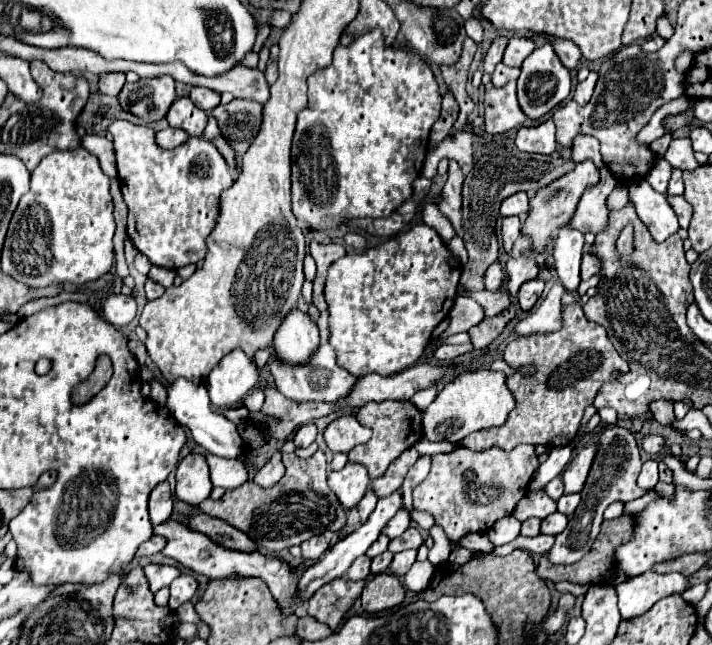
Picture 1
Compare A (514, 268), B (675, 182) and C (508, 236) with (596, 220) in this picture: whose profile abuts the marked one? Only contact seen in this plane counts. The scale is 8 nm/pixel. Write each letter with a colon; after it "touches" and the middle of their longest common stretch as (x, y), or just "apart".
A: apart
B: apart
C: apart

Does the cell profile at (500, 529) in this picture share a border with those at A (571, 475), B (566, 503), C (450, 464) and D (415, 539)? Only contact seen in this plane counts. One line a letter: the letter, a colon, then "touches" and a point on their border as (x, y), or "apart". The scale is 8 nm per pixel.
A: apart
B: apart
C: touches (497, 519)
D: apart

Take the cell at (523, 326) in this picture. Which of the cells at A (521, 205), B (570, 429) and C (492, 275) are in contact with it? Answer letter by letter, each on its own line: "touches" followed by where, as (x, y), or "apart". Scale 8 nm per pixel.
A: apart
B: touches (545, 331)
C: apart

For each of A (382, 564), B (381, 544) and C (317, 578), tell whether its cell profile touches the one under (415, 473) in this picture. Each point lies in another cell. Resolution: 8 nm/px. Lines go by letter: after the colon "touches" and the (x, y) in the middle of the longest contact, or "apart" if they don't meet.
A: apart
B: apart
C: touches (402, 496)

